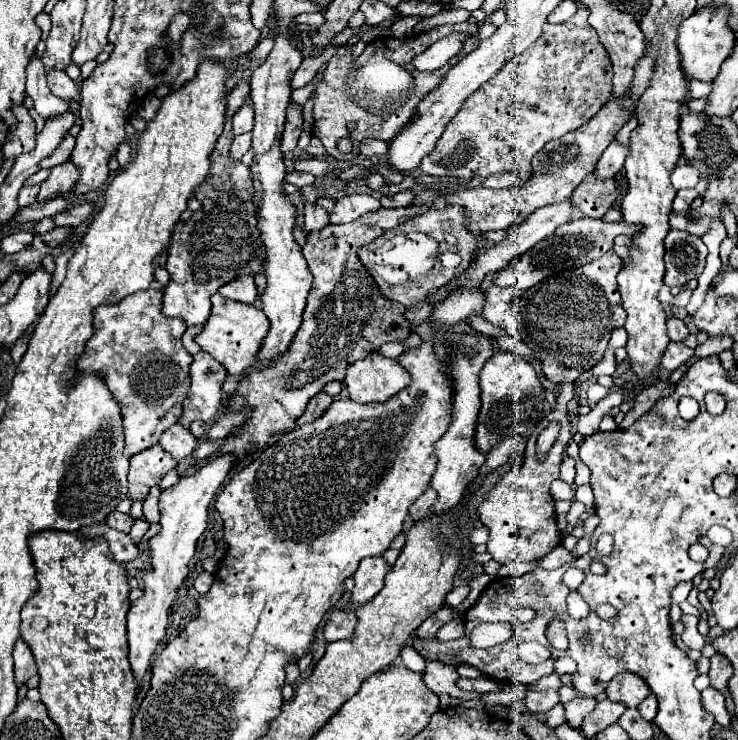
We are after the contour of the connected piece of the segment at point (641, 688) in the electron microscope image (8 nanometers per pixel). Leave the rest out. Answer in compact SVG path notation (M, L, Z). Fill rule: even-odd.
M621 673L621 675L615 675L615 679L611 679L605 693L611 701L623 703L625 707L637 707L651 691L641 677L633 673Z

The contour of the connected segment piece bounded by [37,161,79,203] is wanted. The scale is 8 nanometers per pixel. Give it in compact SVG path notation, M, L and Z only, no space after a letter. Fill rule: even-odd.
M69 161L63 163L63 165L59 165L59 167L53 167L49 179L41 183L41 191L39 191L39 195L37 195L37 201L43 203L43 201L47 201L47 199L65 197L65 195L71 191L71 187L75 185L77 177L79 177L79 171L77 171L77 167L71 165Z

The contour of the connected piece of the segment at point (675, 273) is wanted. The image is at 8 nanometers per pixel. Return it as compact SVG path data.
M669 231L665 237L665 277L667 287L685 285L697 279L705 267L707 247L701 237L687 231Z

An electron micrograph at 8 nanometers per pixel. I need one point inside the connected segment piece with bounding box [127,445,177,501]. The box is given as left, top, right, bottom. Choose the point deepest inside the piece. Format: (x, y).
(147, 468)

